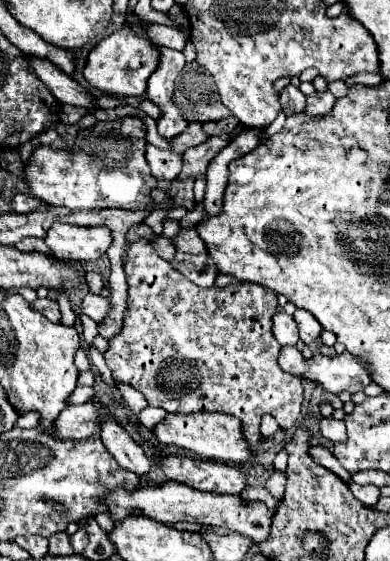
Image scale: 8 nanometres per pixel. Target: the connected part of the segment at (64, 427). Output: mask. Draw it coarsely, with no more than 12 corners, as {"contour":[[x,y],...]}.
{"contour":[[104,404],[68,406],[54,420],[50,436],[82,440],[98,434]]}

